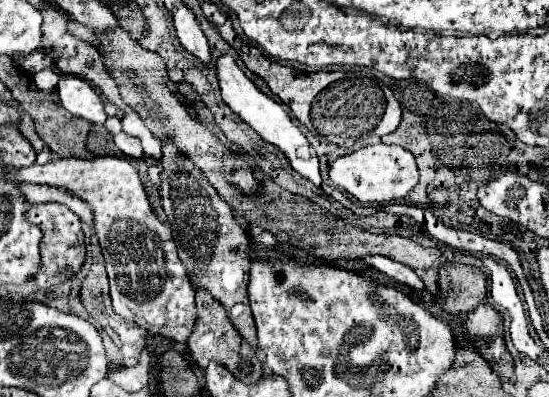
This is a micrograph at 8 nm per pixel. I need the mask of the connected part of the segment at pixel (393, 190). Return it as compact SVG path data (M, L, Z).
M378 142L334 160L330 166L330 180L360 202L394 202L402 200L418 184L418 166L410 150Z

